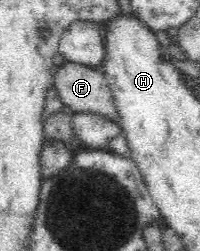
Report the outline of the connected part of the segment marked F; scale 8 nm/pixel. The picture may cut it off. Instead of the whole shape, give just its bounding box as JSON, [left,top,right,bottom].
[53,62,122,131]

